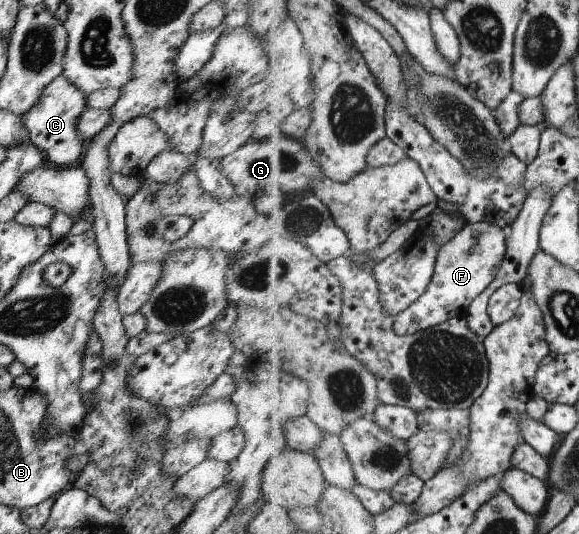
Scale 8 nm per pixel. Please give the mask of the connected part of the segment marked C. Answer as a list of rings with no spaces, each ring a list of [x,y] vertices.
[[[59,74],[44,87],[36,105],[20,116],[31,144],[43,152],[48,161],[53,163],[56,168],[76,165],[80,159],[84,139],[76,131],[76,121],[83,114],[84,109],[86,109],[86,94],[78,91],[72,83],[66,81],[64,75]]]

